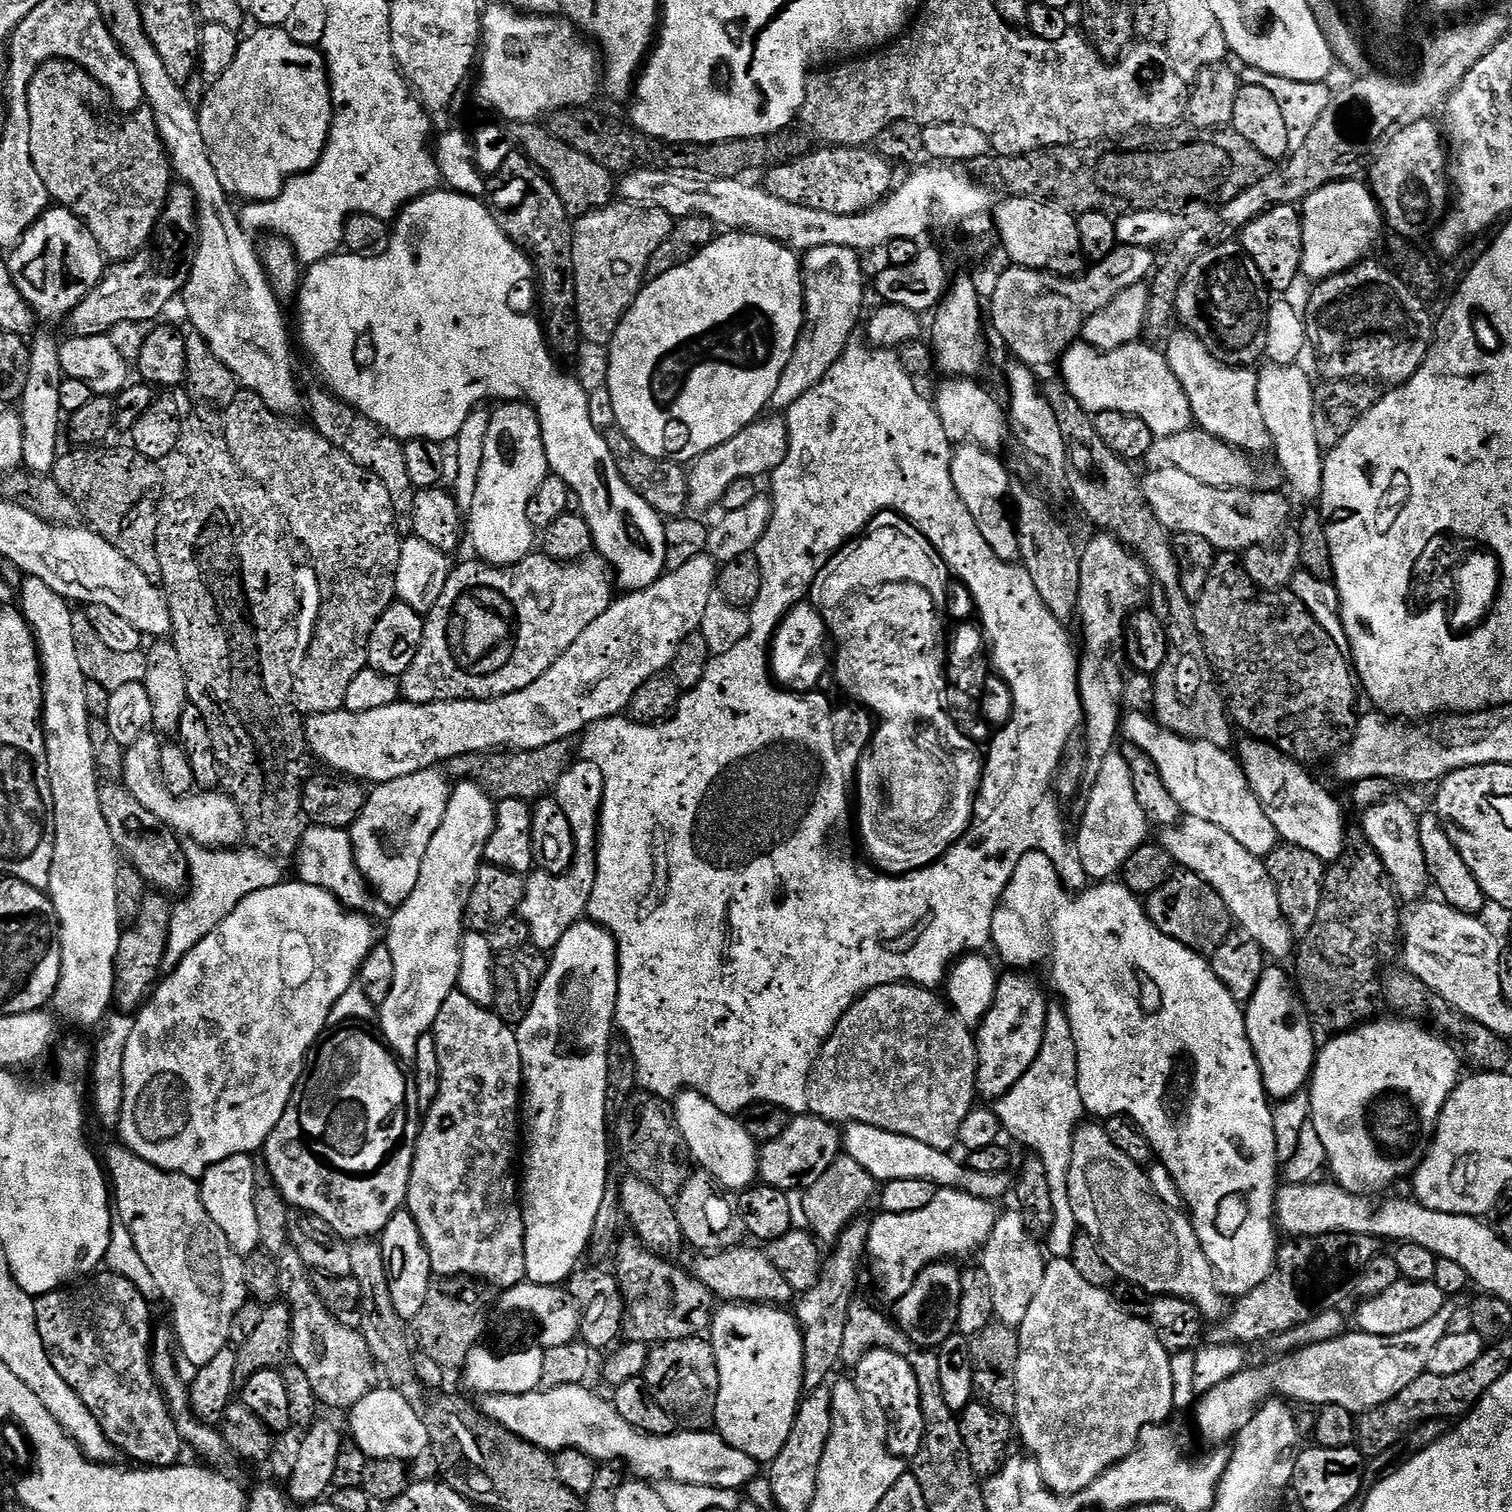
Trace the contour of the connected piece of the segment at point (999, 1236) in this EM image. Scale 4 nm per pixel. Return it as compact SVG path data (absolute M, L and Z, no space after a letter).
M1023 1211L1008 1212L999 1217L988 1243L982 1249L984 1268L982 1274L990 1278L990 1290L994 1298L996 1320L1002 1324L1019 1326L1026 1318L1026 1310L1030 1310L1030 1302L1034 1302L1034 1294L1038 1294L1042 1286L1042 1278L1046 1267L1046 1252L1040 1248L1037 1237L1028 1231L1028 1223L1024 1220Z

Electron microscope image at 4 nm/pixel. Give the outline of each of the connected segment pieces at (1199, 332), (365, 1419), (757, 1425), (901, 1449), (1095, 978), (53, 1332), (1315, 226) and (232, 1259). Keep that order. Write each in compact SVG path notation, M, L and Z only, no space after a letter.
M1229 242L1211 247L1204 256L1196 259L1183 277L1177 294L1175 311L1185 320L1185 325L1191 328L1209 350L1223 362L1234 368L1256 366L1265 359L1268 340L1268 312L1274 301L1273 293L1262 278L1262 270L1254 266L1254 258L1244 248L1243 243Z
M381 1386L358 1402L350 1409L348 1424L352 1427L352 1436L355 1447L363 1450L369 1460L381 1460L382 1458L394 1458L415 1462L423 1452L429 1451L428 1431L414 1414L414 1406L402 1398L402 1394L391 1386Z
M728 1302L715 1309L711 1336L710 1351L716 1359L716 1376L720 1380L720 1392L718 1388L714 1396L715 1431L730 1446L757 1460L759 1465L771 1465L778 1458L782 1446L786 1446L786 1438L790 1438L790 1430L794 1430L796 1415L806 1395L804 1330L795 1315L783 1307Z
M880 1348L870 1350L866 1357L859 1359L857 1366L854 1383L865 1397L870 1398L873 1392L887 1389L878 1398L888 1412L888 1416L886 1415L887 1448L896 1457L913 1460L925 1437L925 1416L921 1404L921 1390L914 1368L902 1355Z
M1027 852L1023 858L1018 862L1018 866L1014 870L1014 874L1010 878L1010 882L1006 886L1003 896L1000 898L1000 904L996 908L996 913L992 919L992 944L996 952L1005 960L1009 965L1007 966L1012 970L1032 970L1035 964L1040 964L1044 959L1049 956L1052 959L1052 984L1056 987L1056 992L1061 996L1062 1004L1067 1009L1068 1018L1071 1022L1073 1036L1076 1039L1077 1044L1077 1058L1078 1058L1078 1070L1080 1071L1080 1088L1081 1098L1084 1102L1084 1108L1087 1113L1101 1118L1107 1118L1109 1116L1126 1116L1129 1120L1134 1121L1138 1127L1144 1132L1144 1136L1150 1142L1153 1153L1158 1157L1159 1163L1166 1166L1166 1170L1173 1176L1175 1182L1181 1189L1181 1193L1185 1198L1185 1201L1189 1202L1190 1219L1192 1225L1196 1228L1196 1237L1198 1242L1202 1246L1202 1250L1206 1254L1206 1258L1212 1263L1212 1267L1215 1268L1217 1277L1222 1281L1223 1287L1227 1289L1229 1293L1236 1292L1235 1294L1243 1294L1248 1291L1254 1290L1259 1283L1262 1283L1264 1279L1271 1274L1272 1269L1276 1265L1278 1243L1276 1244L1276 1234L1278 1235L1278 1224L1276 1215L1276 1195L1278 1189L1278 1182L1276 1182L1276 1167L1282 1164L1279 1153L1276 1152L1276 1134L1274 1132L1274 1118L1272 1117L1274 1108L1270 1103L1270 1097L1266 1089L1264 1088L1264 1076L1260 1073L1260 1063L1256 1057L1256 1051L1252 1048L1251 1038L1248 1035L1248 1021L1246 1019L1245 1009L1242 1007L1241 1001L1235 1000L1230 994L1230 990L1226 988L1224 983L1216 976L1216 971L1212 969L1211 963L1205 957L1193 949L1187 948L1182 942L1178 942L1174 938L1170 938L1166 934L1162 934L1162 930L1158 930L1158 926L1154 926L1154 922L1148 916L1148 909L1142 903L1141 897L1137 896L1135 892L1128 889L1128 885L1123 882L1100 882L1095 886L1089 887L1087 890L1073 895L1069 889L1065 888L1063 880L1060 879L1059 872L1056 871L1056 865L1050 858L1046 858L1046 854L1041 852Z
M100 1270L75 1286L39 1297L36 1321L48 1357L98 1418L109 1440L125 1448L137 1465L168 1468L181 1459L182 1437L152 1370L154 1323L148 1308L150 1301L134 1282Z
M1353 178L1350 180L1335 180L1332 184L1322 186L1314 194L1310 194L1302 202L1302 219L1304 221L1304 254L1302 256L1301 271L1305 277L1309 276L1312 282L1319 282L1322 280L1328 280L1332 276L1337 276L1339 272L1344 272L1347 268L1352 268L1354 265L1367 261L1368 256L1372 252L1372 247L1376 244L1376 239L1380 236L1380 220L1382 224L1382 207L1381 202L1375 191L1367 183L1363 184L1363 179Z
M115 1142L109 1146L105 1156L102 1156L106 1163L106 1175L110 1181L111 1191L114 1193L114 1212L118 1217L119 1223L126 1226L126 1230L130 1234L130 1238L134 1238L134 1246L138 1246L138 1254L142 1254L142 1262L146 1262L146 1267L150 1270L154 1282L158 1282L158 1290L161 1297L172 1303L172 1321L175 1337L178 1339L178 1346L184 1350L184 1360L193 1364L197 1369L206 1366L206 1362L211 1362L222 1349L229 1347L232 1338L232 1323L234 1322L234 1314L238 1314L240 1307L244 1305L244 1301L249 1299L248 1287L246 1286L246 1274L244 1273L244 1257L239 1256L234 1250L234 1246L230 1244L227 1235L219 1228L217 1222L210 1214L207 1213L206 1206L203 1204L201 1196L201 1185L197 1183L193 1177L183 1176L177 1172L167 1172L158 1166L154 1166L150 1162L146 1162L138 1156L138 1154L130 1151L123 1143Z

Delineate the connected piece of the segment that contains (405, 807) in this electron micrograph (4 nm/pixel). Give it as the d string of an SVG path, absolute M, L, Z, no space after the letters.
M439 767L423 768L412 776L375 785L368 792L362 814L352 823L350 835L356 864L375 895L380 895L391 906L404 904L414 886L418 886L426 846L430 846L430 838L434 838L438 826L442 826L453 785L449 777L440 771Z

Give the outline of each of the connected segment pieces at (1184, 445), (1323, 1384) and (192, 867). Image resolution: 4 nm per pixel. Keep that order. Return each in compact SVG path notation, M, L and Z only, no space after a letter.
M1189 430L1174 436L1161 436L1153 439L1146 457L1147 467L1152 470L1177 468L1182 474L1190 474L1190 478L1198 478L1198 482L1206 482L1206 486L1215 488L1247 488L1255 489L1256 468L1252 465L1253 457L1249 453L1212 436L1203 430Z
M1444 1307L1430 1320L1426 1326L1418 1326L1418 1330L1406 1330L1406 1334L1394 1334L1393 1336L1379 1336L1378 1334L1366 1334L1359 1330L1345 1331L1344 1335L1318 1342L1317 1344L1305 1344L1303 1348L1291 1353L1281 1364L1264 1364L1261 1368L1247 1366L1236 1373L1228 1381L1214 1387L1209 1392L1201 1395L1196 1401L1196 1428L1200 1436L1208 1446L1224 1446L1224 1443L1235 1441L1236 1435L1244 1429L1254 1418L1254 1414L1261 1404L1267 1404L1276 1395L1287 1398L1289 1401L1296 1400L1300 1404L1314 1403L1319 1406L1325 1404L1337 1404L1345 1410L1357 1414L1373 1412L1378 1406L1390 1402L1406 1386L1428 1371L1430 1354L1438 1347L1438 1342L1446 1338L1452 1326L1453 1309Z
M188 842L184 844L184 853L188 855L190 891L187 893L189 896L184 908L175 909L168 931L166 960L172 966L179 964L187 952L194 950L194 946L218 927L244 898L258 890L266 890L279 884L282 880L281 861L248 846L239 850L225 850L206 848L199 842Z

